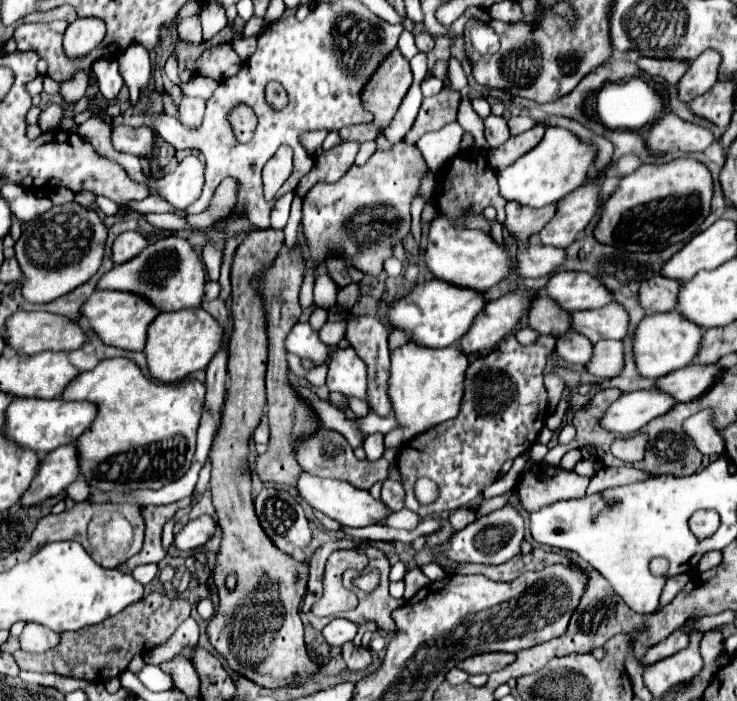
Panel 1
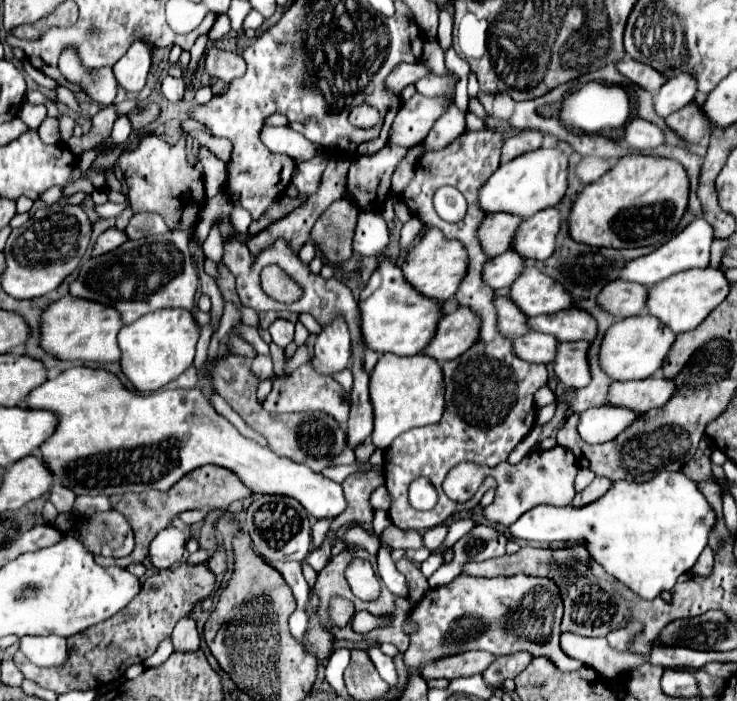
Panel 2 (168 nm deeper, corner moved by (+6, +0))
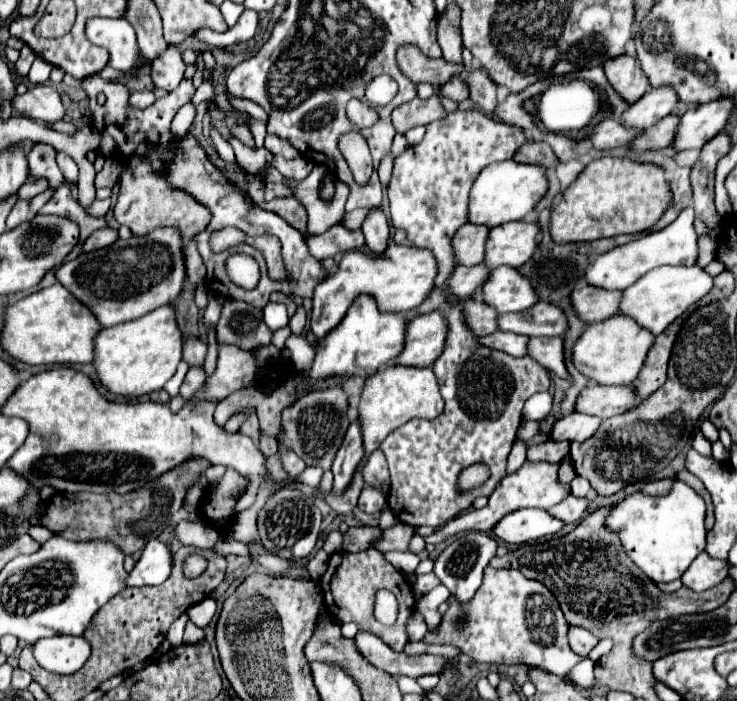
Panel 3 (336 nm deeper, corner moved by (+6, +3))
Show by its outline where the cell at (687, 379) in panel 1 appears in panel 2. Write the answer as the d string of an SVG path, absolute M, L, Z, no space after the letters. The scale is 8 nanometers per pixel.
M656 374L644 380L614 382L608 392L608 404L648 412L652 408L664 406L674 394L676 382L672 378L662 378L662 374Z

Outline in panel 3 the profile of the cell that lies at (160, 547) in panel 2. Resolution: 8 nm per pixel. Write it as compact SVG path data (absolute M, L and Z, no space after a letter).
M154 539L150 541L136 567L128 573L126 587L146 587L146 585L160 585L172 569L172 549L168 543Z

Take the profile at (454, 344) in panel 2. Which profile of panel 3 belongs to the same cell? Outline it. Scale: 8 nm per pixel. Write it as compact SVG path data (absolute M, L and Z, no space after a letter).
M432 311L408 319L406 341L402 355L394 363L404 367L430 367L434 359L442 353L446 341L446 323L440 313Z

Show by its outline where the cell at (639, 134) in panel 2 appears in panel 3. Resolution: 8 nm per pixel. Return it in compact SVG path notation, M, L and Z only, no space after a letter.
M602 119L594 131L588 135L588 141L592 143L594 149L614 149L614 147L626 147L630 139L634 139L638 131L626 131L618 119Z

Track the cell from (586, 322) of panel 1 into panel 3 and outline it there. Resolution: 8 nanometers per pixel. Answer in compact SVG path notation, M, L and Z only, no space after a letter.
M538 301L532 307L518 313L498 315L500 331L510 331L526 337L558 337L564 335L566 327L568 323L562 311L544 301Z

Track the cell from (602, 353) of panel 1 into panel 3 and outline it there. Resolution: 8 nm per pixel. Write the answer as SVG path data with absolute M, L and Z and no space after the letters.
M562 337L554 339L530 339L528 341L528 357L540 363L550 373L558 375L560 379L570 379L564 367L564 353L562 353Z

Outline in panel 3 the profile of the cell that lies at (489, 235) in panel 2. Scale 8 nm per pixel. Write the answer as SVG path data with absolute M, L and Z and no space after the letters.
M464 223L452 237L452 249L458 265L474 267L484 261L484 241L488 235L488 227L474 227L472 223Z

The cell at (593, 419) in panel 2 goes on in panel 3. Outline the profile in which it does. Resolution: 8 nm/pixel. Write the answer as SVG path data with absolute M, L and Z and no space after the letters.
M570 413L568 417L562 417L554 421L548 439L550 441L586 441L594 431L598 431L600 419L582 415L582 413Z

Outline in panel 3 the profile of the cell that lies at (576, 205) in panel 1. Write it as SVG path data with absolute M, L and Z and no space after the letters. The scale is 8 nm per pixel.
M514 221L490 229L484 255L486 267L520 267L530 259L530 255L534 255L534 247L538 247L538 233L538 223L528 221Z

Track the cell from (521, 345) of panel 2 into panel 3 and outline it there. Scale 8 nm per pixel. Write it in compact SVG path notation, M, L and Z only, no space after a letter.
M496 331L492 335L478 337L478 343L488 347L488 349L504 351L504 353L514 355L514 357L524 357L526 355L526 337L522 337L522 335L510 335L510 333Z

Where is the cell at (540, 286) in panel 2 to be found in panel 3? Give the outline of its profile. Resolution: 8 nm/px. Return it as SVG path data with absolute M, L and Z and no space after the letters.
M512 267L494 269L484 281L480 297L486 305L494 307L496 313L522 311L522 307L530 307L530 303L538 301L534 287L530 287L530 283L526 283L526 279Z

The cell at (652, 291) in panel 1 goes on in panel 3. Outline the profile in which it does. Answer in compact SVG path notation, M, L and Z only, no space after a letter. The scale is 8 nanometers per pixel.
M590 285L578 287L570 293L572 307L576 311L576 317L584 323L596 323L612 317L618 313L618 295L620 291L602 291Z

